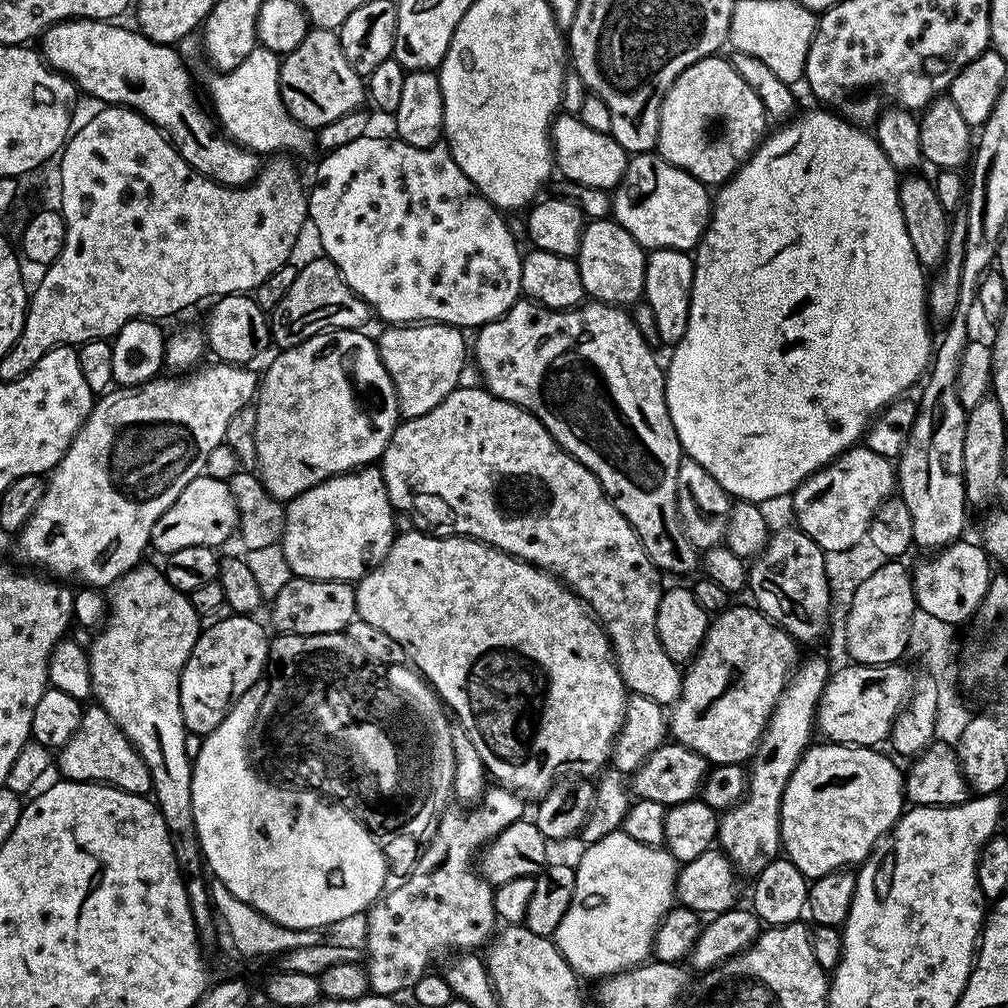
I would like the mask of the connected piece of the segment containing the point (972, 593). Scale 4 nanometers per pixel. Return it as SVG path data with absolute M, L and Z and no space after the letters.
M961 538L929 556L932 557L922 561L912 572L917 607L946 623L960 626L975 615L989 589L994 572L990 557L979 543L971 544L968 538Z

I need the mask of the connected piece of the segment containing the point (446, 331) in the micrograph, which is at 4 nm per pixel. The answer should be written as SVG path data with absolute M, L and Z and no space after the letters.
M431 322L388 326L383 330L385 332L380 340L378 336L380 363L392 381L392 391L401 417L409 420L434 410L434 406L438 406L438 402L442 402L442 398L446 398L461 383L465 333L451 324Z

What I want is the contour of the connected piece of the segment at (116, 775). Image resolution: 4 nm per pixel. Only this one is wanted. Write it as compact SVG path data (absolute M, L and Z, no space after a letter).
M99 706L85 707L74 738L70 738L70 742L59 749L58 768L59 764L59 775L65 780L78 780L82 784L107 784L123 792L137 794L148 794L152 790L152 779L146 762L136 752L126 734L122 734L114 718L110 718L110 714L106 714L106 710Z

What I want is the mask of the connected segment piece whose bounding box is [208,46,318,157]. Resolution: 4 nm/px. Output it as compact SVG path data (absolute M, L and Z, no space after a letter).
M258 46L234 70L213 75L208 84L208 92L212 95L211 111L219 127L251 152L312 156L318 152L317 133L315 129L296 122L288 112L280 93L280 62L277 53Z

